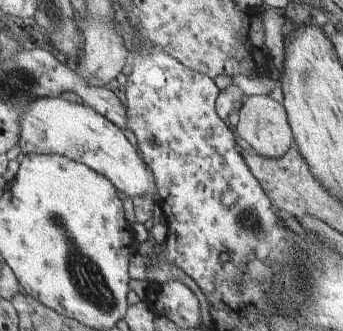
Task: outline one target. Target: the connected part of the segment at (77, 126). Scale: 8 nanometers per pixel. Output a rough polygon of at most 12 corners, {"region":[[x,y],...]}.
{"region":[[62,96],[30,101],[24,154],[82,162],[132,197],[156,177],[127,132]]}

